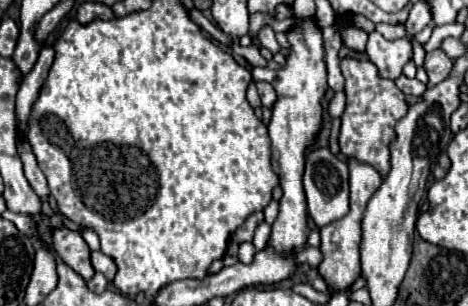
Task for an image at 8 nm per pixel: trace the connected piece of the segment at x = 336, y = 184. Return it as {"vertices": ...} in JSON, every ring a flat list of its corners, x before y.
{"vertices":[[313,147,305,155,305,173,303,187,307,197,309,217,317,227,329,225,331,221,341,219,349,211,349,187,347,187,347,165,341,163,327,147]]}

